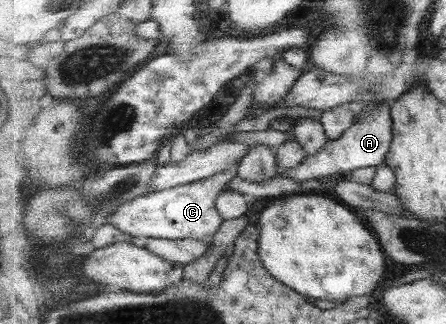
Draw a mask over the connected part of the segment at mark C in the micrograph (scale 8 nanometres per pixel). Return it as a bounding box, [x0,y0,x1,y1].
[110,162,240,240]

